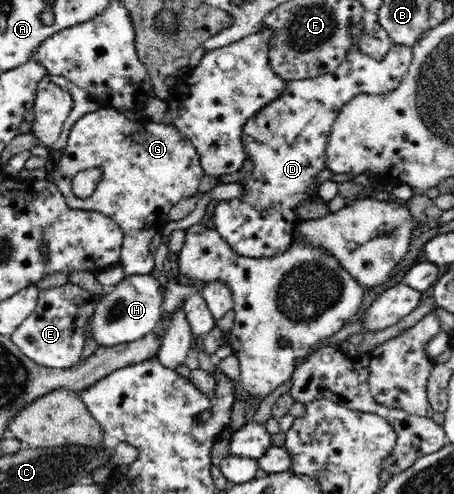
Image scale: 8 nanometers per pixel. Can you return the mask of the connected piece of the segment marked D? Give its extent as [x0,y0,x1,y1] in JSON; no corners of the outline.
[213,44,412,258]

